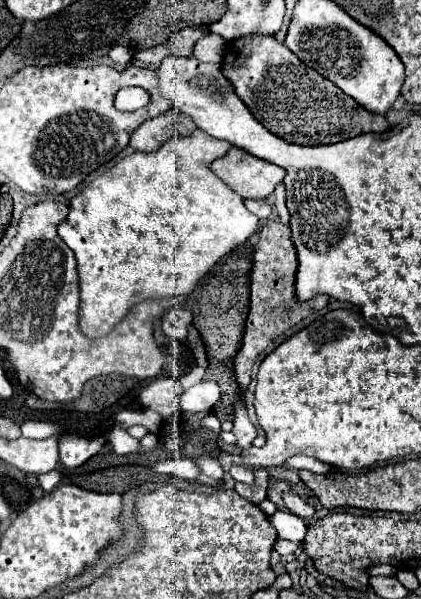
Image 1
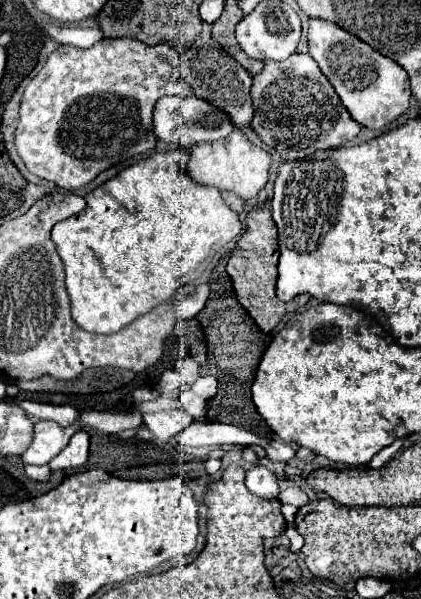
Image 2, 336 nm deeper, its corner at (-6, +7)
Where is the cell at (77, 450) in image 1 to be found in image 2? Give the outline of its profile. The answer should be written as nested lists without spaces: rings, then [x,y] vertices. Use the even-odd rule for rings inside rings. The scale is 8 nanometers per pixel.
[[[78,431],[70,443],[66,445],[66,449],[62,449],[50,463],[50,471],[58,471],[58,469],[76,469],[80,465],[84,465],[88,459],[88,433],[86,431]]]

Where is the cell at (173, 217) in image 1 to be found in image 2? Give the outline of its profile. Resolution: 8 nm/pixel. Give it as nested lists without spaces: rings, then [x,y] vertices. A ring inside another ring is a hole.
[[[182,149],[154,153],[140,159],[90,191],[84,197],[86,207],[80,213],[52,227],[50,237],[64,263],[64,283],[70,297],[72,317],[82,329],[106,335],[120,331],[156,305],[172,299],[172,295],[188,281],[198,279],[204,265],[230,239],[240,235],[242,225],[238,213],[224,203],[218,189],[192,183],[192,179],[182,171],[184,163],[186,155]]]

